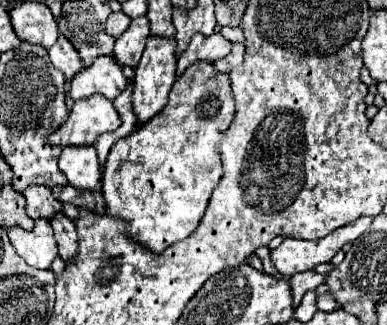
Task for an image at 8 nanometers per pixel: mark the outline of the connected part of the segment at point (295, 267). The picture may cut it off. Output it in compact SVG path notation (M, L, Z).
M361 216L319 240L285 238L275 250L271 250L271 262L283 276L293 276L311 270L317 264L331 262L333 254L343 248L345 242L353 242L371 226L371 220L371 216Z

